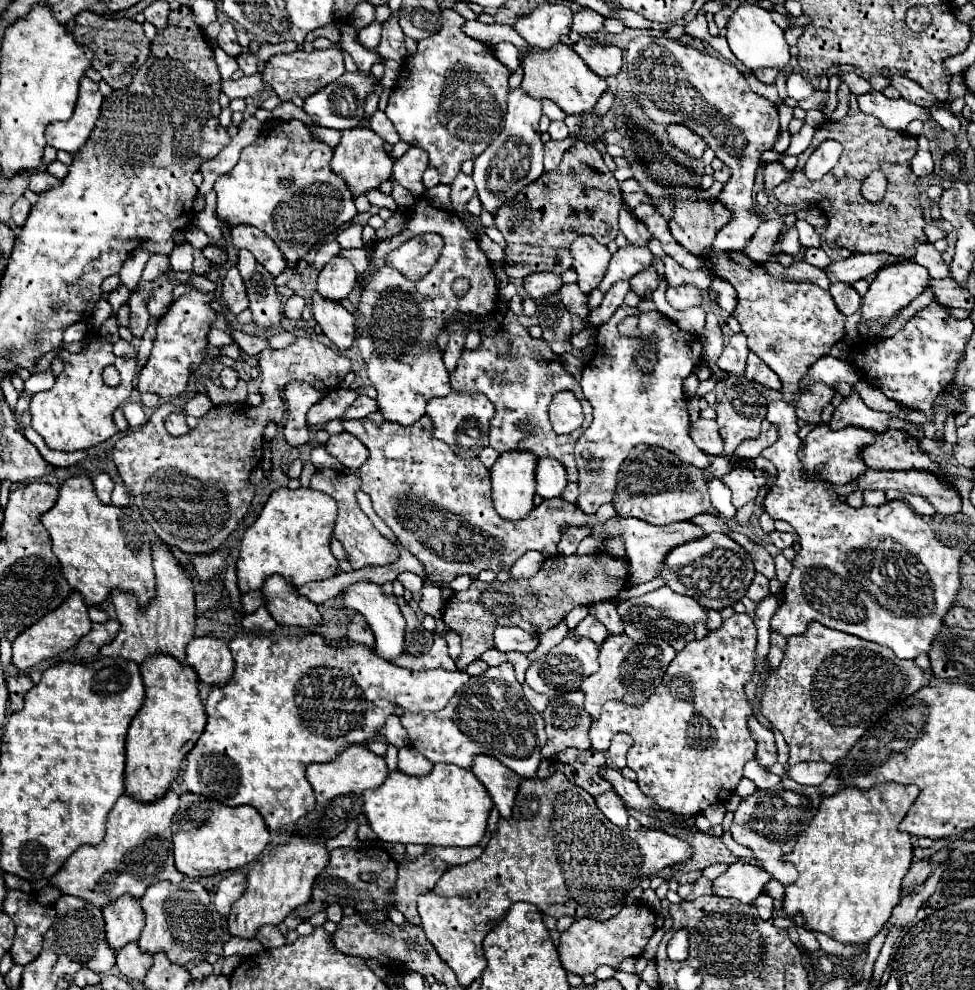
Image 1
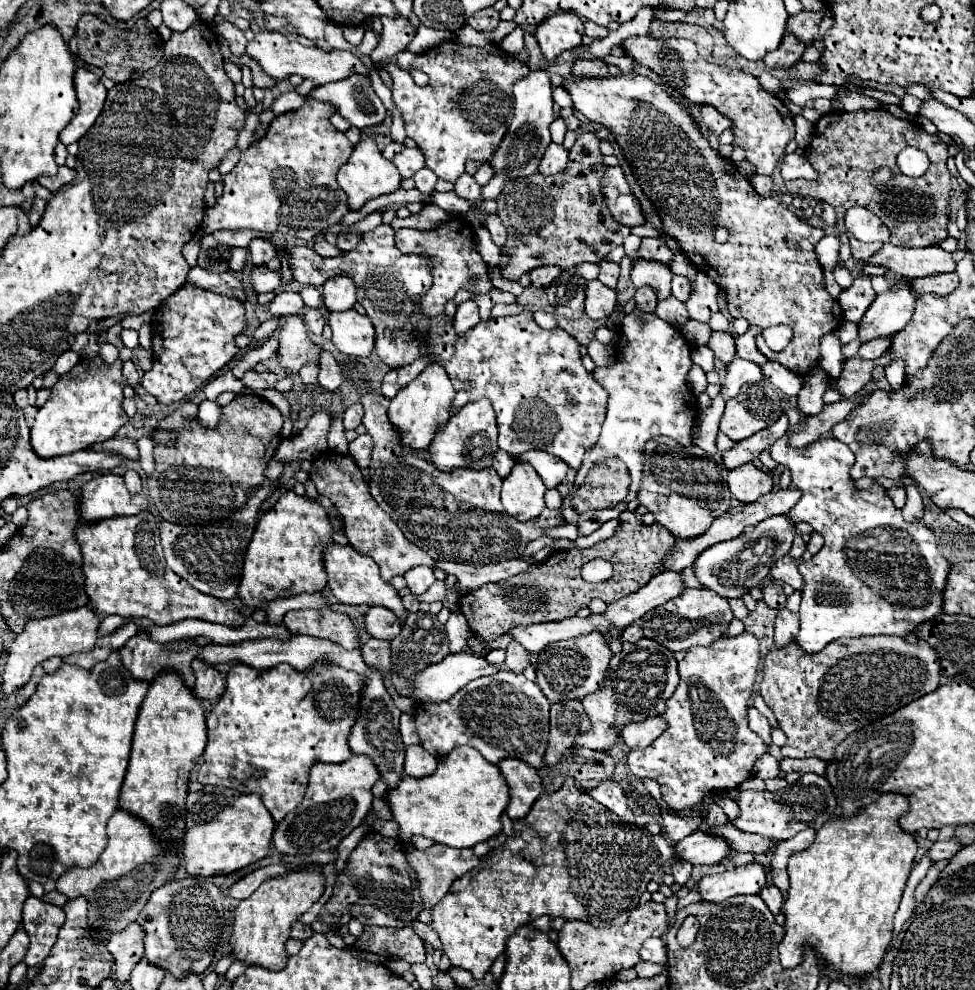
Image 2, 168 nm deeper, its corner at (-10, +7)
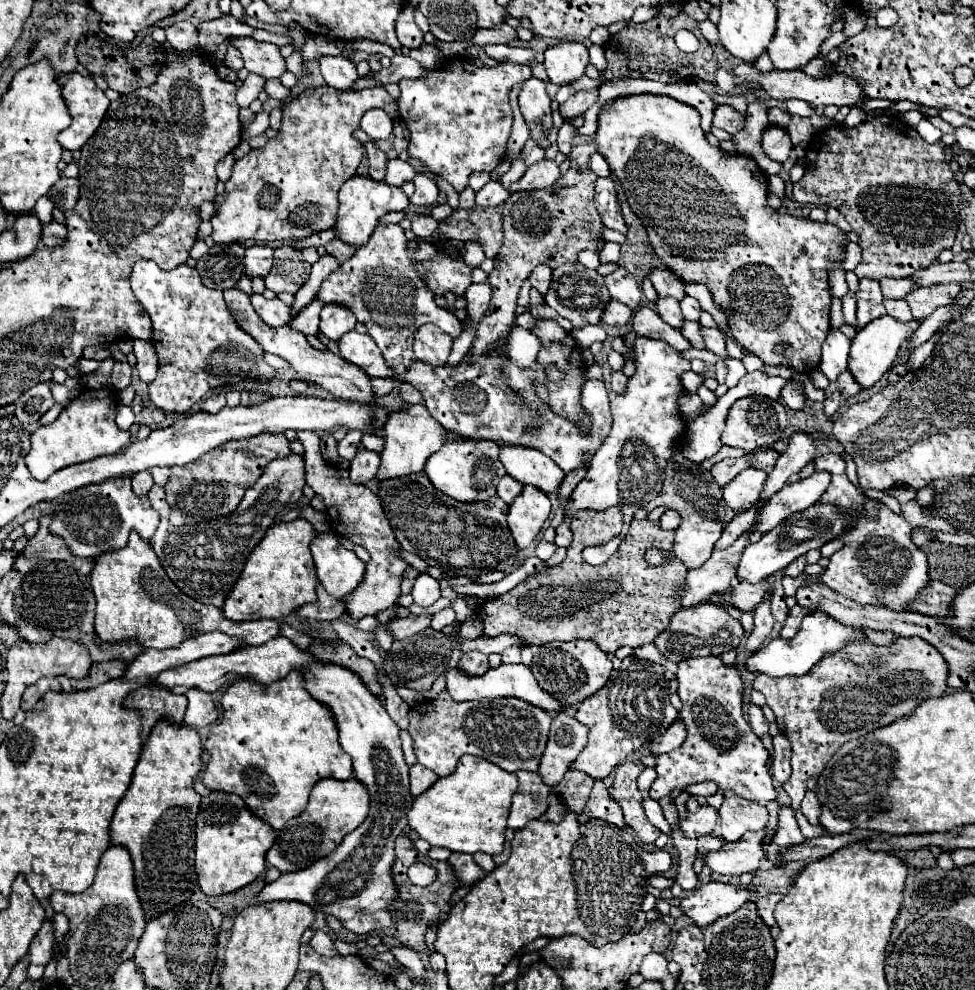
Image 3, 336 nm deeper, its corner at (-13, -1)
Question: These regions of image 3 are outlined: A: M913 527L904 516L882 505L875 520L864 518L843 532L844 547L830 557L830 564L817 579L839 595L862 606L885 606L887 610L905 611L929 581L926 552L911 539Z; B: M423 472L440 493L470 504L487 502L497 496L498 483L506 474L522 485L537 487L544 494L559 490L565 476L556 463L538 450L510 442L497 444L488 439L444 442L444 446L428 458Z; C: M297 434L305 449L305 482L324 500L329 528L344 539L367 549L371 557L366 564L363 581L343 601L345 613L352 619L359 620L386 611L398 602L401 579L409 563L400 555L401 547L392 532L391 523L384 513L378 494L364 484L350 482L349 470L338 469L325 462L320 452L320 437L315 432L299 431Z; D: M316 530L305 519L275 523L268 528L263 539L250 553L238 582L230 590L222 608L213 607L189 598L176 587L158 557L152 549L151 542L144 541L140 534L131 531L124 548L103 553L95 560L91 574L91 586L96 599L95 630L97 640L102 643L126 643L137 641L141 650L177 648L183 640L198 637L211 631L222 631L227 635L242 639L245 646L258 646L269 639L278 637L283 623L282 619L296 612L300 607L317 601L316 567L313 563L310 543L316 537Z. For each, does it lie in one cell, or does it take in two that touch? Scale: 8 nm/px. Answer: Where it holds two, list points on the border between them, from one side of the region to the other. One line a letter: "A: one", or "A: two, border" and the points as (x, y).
A: one
B: two, border (499, 444), (498, 459), (507, 473)
C: one
D: two, border (221, 608), (222, 615), (234, 621), (257, 618), (276, 618), (281, 620)

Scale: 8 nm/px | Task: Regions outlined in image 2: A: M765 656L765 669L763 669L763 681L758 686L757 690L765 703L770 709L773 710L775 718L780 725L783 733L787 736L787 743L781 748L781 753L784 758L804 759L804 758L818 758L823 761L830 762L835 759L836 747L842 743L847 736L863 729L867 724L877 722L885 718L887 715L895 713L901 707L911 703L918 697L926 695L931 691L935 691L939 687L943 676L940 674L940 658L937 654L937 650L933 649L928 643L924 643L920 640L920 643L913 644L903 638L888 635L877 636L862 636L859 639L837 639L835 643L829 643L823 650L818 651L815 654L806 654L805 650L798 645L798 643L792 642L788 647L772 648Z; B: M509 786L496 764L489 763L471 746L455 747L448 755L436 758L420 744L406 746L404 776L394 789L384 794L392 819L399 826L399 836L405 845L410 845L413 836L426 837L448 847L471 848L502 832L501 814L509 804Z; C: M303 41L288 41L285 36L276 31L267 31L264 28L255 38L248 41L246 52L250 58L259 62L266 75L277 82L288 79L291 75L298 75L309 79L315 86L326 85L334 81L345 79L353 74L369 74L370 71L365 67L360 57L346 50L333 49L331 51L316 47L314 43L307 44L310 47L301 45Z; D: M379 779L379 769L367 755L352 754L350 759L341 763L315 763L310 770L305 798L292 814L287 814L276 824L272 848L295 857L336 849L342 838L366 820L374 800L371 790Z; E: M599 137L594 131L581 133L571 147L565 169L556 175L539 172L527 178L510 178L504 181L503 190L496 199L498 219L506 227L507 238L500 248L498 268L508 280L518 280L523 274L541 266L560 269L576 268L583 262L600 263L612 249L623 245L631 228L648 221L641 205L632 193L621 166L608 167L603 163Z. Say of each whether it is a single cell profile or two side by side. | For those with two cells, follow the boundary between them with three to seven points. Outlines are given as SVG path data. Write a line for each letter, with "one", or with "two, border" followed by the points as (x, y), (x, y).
A: one
B: two, border (438, 758), (437, 766), (431, 774), (421, 777), (404, 775)
C: one
D: one
E: two, border (608, 167), (600, 180), (603, 198), (614, 218), (630, 228)

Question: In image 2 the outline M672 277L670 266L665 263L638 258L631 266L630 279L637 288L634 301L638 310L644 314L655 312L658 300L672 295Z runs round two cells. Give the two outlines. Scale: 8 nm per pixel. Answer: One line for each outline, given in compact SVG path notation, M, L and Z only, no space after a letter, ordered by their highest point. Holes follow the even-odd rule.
M638 258L631 266L630 279L635 288L650 286L655 291L657 300L667 299L672 295L672 277L670 266L665 263Z
M650 286L637 288L634 299L640 312L644 312L644 314L655 312L658 300L655 291L652 291Z

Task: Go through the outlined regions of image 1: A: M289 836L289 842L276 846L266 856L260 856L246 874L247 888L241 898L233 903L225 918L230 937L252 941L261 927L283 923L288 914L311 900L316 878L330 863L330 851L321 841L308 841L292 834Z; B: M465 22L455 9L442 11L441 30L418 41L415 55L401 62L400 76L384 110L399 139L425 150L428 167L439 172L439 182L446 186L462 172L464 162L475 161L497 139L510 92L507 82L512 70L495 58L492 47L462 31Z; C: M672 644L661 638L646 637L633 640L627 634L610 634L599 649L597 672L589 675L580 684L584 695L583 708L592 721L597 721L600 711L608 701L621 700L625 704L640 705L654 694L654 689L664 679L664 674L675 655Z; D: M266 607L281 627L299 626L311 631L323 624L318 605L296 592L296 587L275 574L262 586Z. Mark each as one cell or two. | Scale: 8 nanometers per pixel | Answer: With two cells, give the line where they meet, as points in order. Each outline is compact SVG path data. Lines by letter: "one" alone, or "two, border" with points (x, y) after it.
A: one
B: one
C: one
D: one

